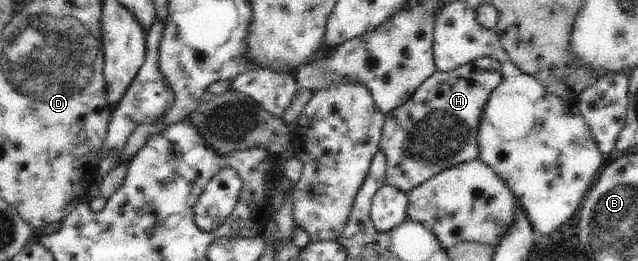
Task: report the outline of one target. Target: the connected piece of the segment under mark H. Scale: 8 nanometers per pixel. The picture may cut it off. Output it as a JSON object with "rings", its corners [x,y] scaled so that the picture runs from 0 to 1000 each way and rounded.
{"rings":[[[770,218],[749,222],[704,276],[683,268],[657,337],[652,337],[647,368],[633,402],[605,437],[594,556],[608,613],[605,705],[639,743],[687,659],[726,617],[748,609],[749,490],[754,448],[771,345],[782,330],[785,303],[785,241]]]}

